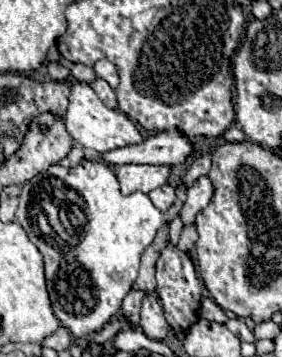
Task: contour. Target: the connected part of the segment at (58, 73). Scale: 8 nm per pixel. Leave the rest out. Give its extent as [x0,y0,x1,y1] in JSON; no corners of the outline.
[46,61,70,81]

